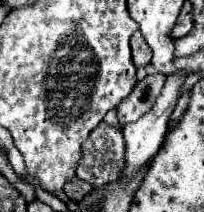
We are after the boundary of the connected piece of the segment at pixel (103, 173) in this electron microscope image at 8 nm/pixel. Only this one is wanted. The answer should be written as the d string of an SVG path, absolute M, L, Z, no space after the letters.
M101 123L83 143L77 177L91 187L103 187L121 177L125 167L125 141L121 129Z

